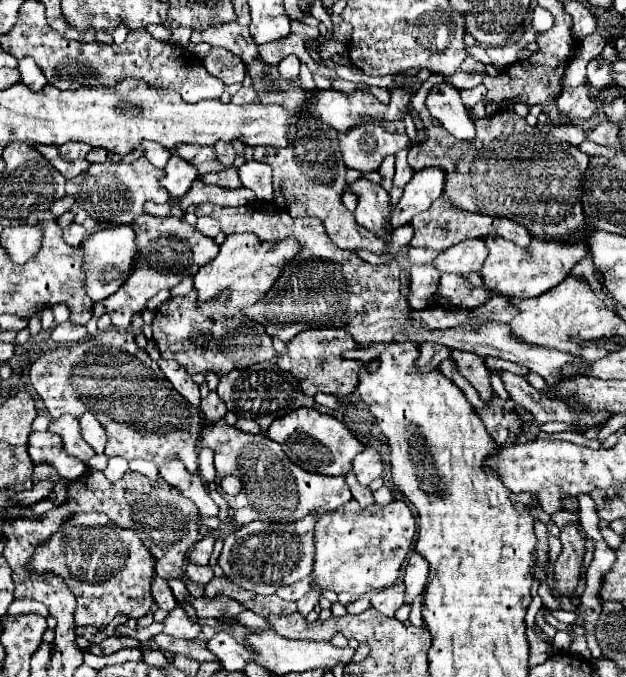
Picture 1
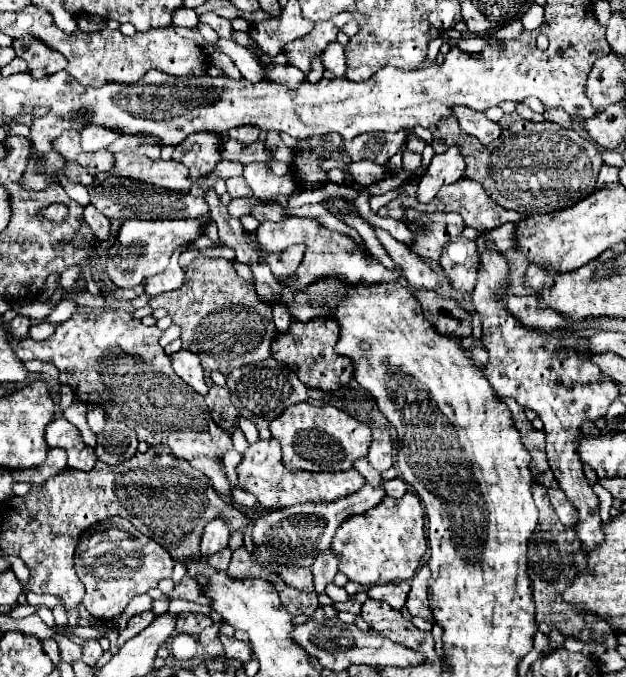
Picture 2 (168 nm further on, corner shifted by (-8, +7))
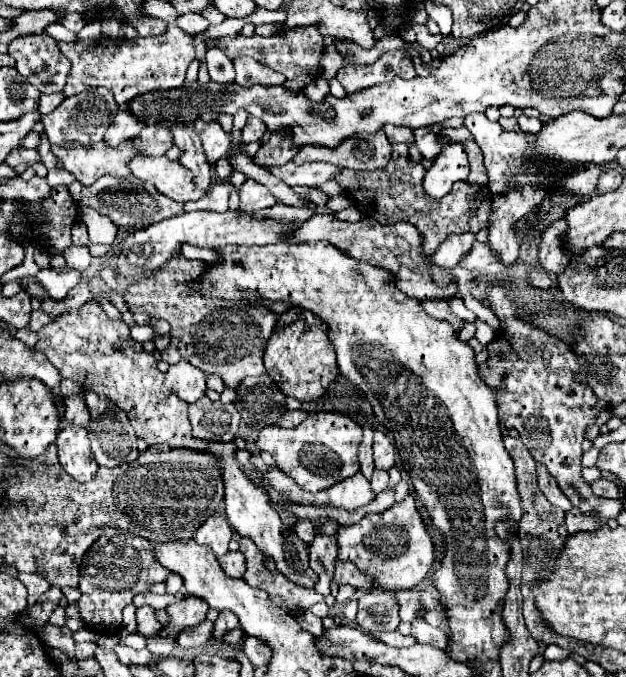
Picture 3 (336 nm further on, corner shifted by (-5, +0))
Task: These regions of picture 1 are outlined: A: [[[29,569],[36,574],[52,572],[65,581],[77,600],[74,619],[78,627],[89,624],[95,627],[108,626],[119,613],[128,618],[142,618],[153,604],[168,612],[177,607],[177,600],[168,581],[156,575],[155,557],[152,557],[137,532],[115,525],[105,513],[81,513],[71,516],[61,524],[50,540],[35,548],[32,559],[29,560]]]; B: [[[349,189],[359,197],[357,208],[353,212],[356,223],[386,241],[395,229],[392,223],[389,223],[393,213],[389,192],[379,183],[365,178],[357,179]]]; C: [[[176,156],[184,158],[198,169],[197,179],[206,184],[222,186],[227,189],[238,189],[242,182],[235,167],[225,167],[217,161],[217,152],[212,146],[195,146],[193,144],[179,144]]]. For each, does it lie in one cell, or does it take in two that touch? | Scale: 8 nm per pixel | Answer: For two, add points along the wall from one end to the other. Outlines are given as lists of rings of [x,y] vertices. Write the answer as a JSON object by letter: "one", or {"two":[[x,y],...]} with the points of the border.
{"A":{"two":[[155,574],[150,584],[150,593],[154,603]]},"B":"one","C":{"two":[[225,167],[223,170],[207,171],[199,175]]}}

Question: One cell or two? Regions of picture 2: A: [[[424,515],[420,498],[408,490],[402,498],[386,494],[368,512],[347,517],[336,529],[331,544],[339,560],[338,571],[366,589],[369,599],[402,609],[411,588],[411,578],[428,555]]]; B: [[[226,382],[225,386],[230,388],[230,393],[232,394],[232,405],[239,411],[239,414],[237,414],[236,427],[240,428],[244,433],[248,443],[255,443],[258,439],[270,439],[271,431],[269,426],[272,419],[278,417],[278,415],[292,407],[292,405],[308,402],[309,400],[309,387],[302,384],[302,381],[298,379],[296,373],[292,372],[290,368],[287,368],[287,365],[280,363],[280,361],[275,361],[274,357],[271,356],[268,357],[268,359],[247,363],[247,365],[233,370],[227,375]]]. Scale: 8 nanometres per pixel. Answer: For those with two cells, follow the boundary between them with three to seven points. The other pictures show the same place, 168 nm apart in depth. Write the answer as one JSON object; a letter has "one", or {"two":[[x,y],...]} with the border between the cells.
{"A":{"two":[[410,580],[405,579],[391,583],[374,584],[366,589]]},"B":{"two":[[239,413],[256,427],[260,438]]}}

